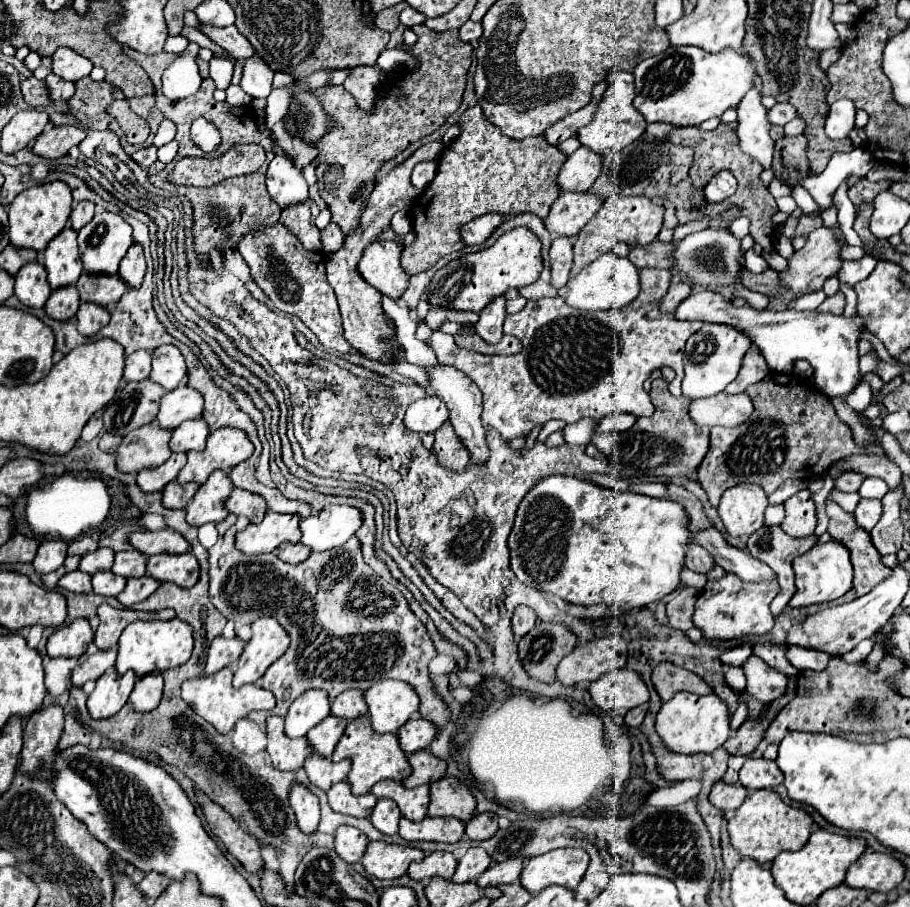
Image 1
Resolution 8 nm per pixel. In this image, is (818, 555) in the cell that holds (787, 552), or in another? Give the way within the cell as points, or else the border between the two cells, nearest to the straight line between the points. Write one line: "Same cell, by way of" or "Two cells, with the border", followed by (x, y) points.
Two cells, with the border (788, 605), (789, 600), (791, 600), (796, 592), (793, 560), (818, 543)

